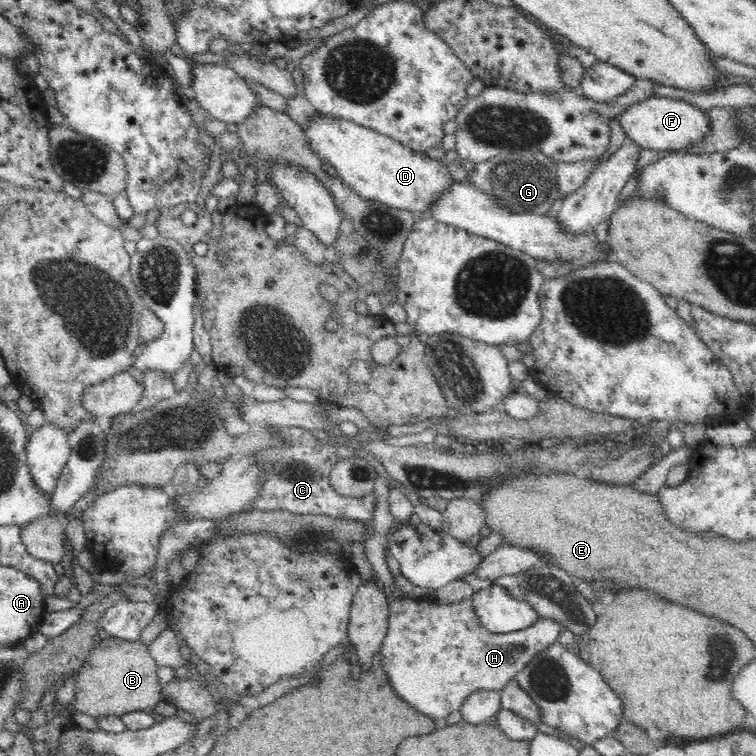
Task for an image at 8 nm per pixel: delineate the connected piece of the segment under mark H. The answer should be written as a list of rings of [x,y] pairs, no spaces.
[[[386,590],[390,614],[388,630],[380,647],[382,654],[381,668],[388,674],[396,694],[404,698],[412,708],[428,714],[433,719],[444,718],[460,710],[463,701],[476,690],[502,690],[502,687],[526,668],[534,655],[548,648],[557,641],[558,634],[565,630],[559,622],[539,618],[532,626],[516,632],[494,634],[481,623],[473,609],[471,599],[452,604],[436,604],[432,596],[425,598],[403,599],[394,597]]]

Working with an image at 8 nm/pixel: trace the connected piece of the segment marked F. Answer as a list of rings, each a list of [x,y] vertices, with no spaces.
[[[651,97],[642,102],[637,102],[626,107],[626,110],[619,114],[617,120],[627,136],[627,140],[635,142],[644,150],[667,150],[670,152],[680,151],[684,146],[700,142],[710,130],[710,121],[702,108],[698,108],[683,100],[664,97]]]

